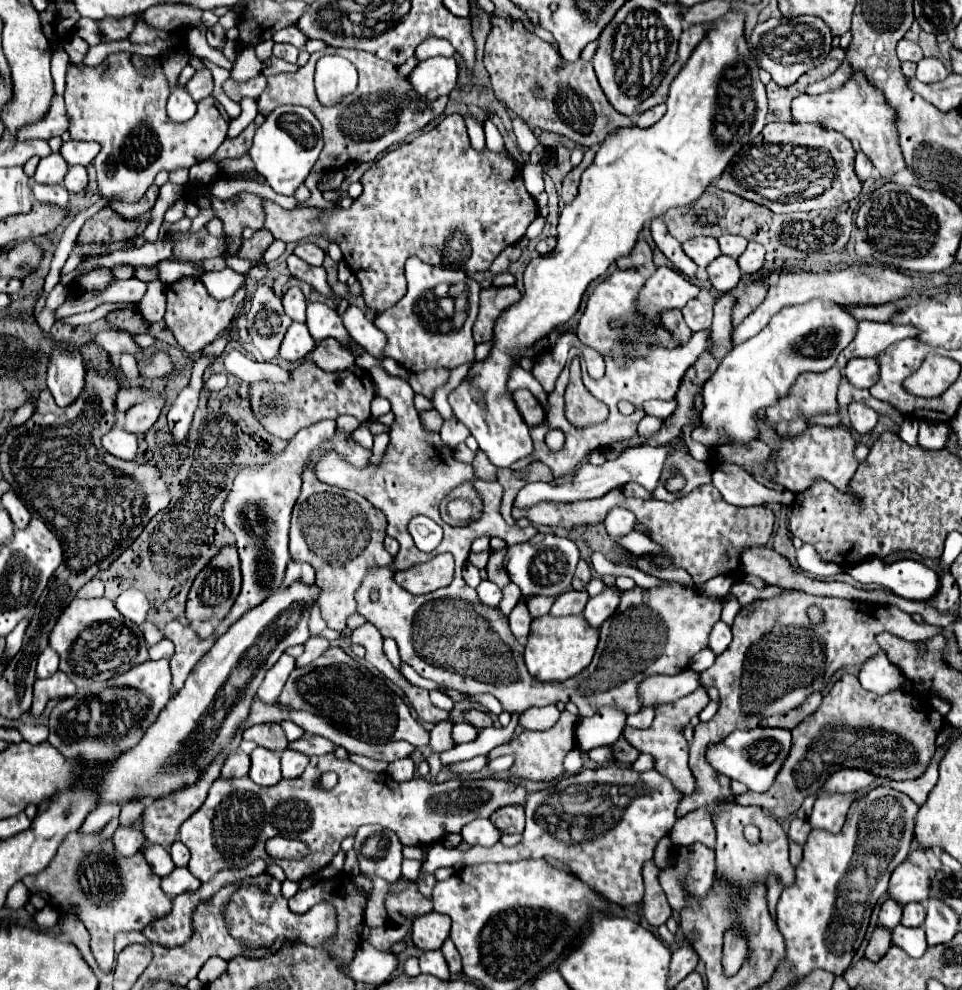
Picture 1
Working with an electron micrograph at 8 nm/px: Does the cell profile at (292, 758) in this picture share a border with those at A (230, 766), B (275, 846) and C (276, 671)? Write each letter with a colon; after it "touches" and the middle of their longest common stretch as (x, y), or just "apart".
A: apart
B: apart
C: apart

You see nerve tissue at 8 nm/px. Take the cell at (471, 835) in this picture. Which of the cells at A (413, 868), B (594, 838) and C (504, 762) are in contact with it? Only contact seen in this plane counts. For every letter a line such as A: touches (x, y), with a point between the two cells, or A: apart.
A: apart
B: touches (484, 845)
C: apart

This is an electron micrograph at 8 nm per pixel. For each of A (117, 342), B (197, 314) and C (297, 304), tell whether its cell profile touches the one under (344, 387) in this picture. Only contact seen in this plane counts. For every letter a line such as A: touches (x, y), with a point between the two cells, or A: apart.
A: apart
B: apart
C: apart

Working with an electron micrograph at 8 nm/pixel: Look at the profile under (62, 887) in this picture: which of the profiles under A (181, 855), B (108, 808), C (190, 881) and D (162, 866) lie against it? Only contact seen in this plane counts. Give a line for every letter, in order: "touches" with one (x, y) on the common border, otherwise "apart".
A: apart
B: touches (88, 833)
C: touches (164, 891)
D: touches (149, 866)

